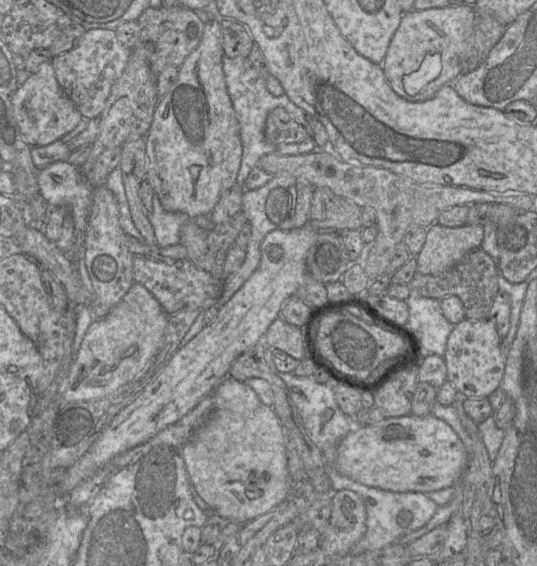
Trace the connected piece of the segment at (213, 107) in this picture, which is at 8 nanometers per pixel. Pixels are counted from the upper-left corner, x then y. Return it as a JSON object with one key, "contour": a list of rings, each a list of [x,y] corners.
{"contour":[[[219,16],[205,23],[198,47],[179,67],[175,84],[160,97],[146,136],[147,178],[169,212],[210,215],[221,196],[237,184],[243,146],[240,125],[223,71]]]}

